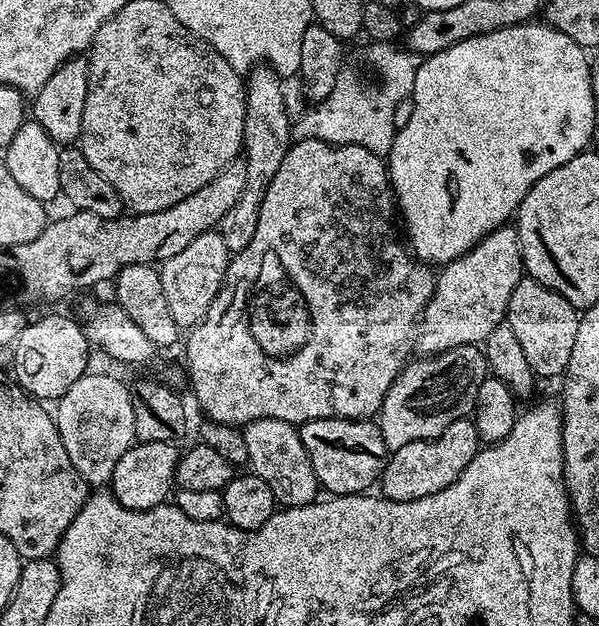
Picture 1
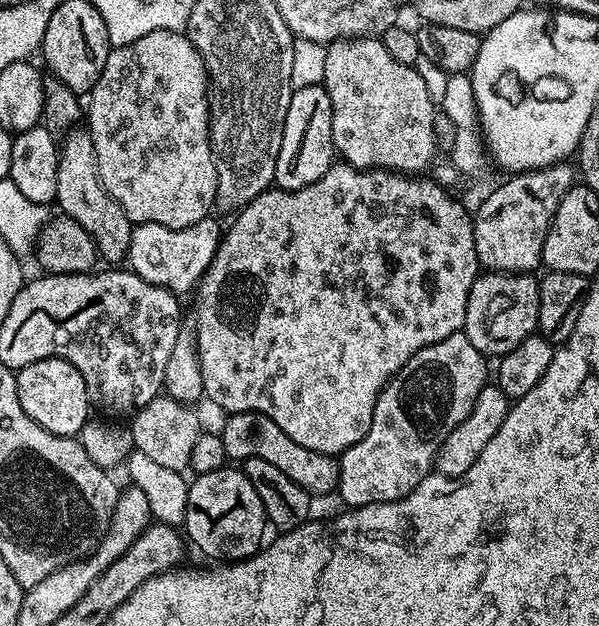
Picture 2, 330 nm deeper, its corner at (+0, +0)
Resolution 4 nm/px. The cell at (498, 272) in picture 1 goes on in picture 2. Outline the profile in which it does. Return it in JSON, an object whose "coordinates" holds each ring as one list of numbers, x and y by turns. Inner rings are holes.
{"coordinates":[[561,162,559,164,551,164,545,168,536,168,533,172,521,172,519,174,512,174,507,177,508,181,505,184,500,184,484,201,480,204,480,209,475,209,474,219,472,221,472,229,474,230,474,250,478,254,480,259,481,269,491,270,493,272,511,272,513,274,532,274,541,267,542,261,544,259,544,243,546,242,546,234,548,233,548,227,550,222,554,218,554,214,558,210,558,202,562,202,562,198,566,195,568,191,574,186,574,179,572,180,572,172,574,176,574,168,571,163]]}

